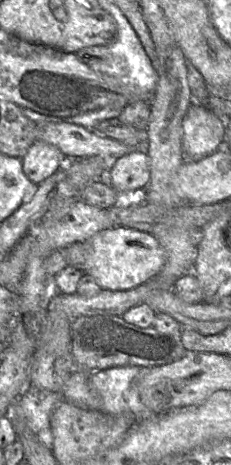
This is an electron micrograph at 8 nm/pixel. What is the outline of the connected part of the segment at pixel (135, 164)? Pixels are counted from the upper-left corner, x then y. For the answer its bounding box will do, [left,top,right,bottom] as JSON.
[109,152,150,192]

